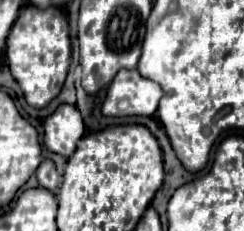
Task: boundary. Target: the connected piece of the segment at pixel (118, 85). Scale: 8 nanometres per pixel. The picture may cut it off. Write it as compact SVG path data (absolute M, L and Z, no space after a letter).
M136 68L120 70L108 86L106 100L102 104L104 116L154 116L162 88L144 78Z

